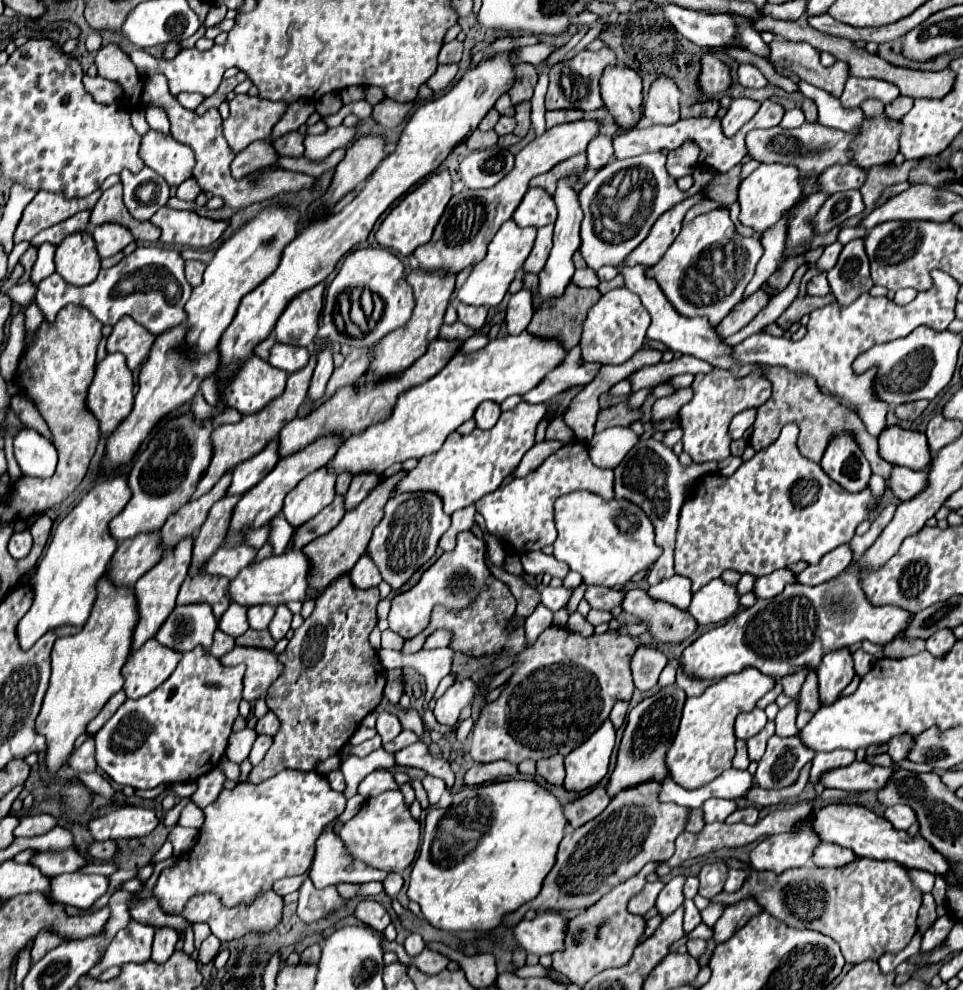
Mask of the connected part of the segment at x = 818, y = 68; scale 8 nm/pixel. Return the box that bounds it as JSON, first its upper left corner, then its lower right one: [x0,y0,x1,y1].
[770,40,848,98]

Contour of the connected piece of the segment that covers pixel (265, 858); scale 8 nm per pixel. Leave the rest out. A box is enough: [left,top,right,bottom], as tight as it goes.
[154,770,346,912]

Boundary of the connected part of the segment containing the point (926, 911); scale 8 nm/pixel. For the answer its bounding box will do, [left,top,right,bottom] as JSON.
[918,894,936,932]

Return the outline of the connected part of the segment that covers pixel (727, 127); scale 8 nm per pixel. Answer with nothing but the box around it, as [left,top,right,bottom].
[722,98,760,136]

